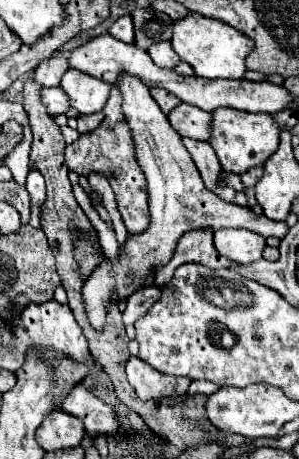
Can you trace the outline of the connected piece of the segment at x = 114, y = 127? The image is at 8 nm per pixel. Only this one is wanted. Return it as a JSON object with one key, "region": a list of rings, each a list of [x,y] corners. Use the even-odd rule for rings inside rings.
{"region":[[[115,85],[111,87],[111,97],[109,97],[103,113],[105,113],[105,119],[95,131],[81,135],[75,143],[67,145],[65,163],[69,169],[73,169],[85,177],[91,171],[103,173],[109,179],[109,183],[117,195],[117,207],[119,207],[119,213],[123,217],[123,223],[125,223],[129,235],[137,235],[137,233],[145,231],[150,223],[147,181],[145,181],[145,175],[135,161],[131,129],[123,117],[121,95],[119,95],[119,89]]]}

